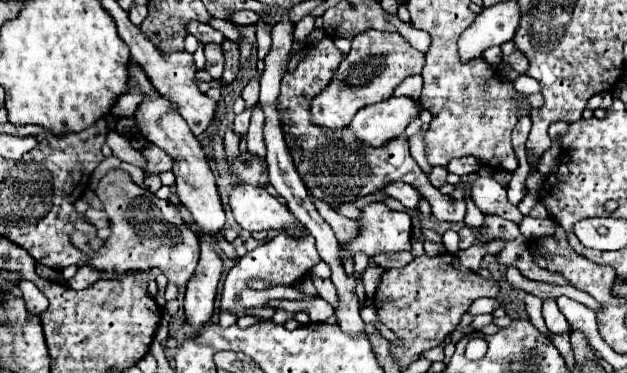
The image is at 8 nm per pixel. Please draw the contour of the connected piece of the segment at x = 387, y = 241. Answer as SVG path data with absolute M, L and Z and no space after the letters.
M372 202L360 210L360 218L356 220L356 224L358 224L358 234L352 240L340 244L340 260L344 260L346 256L354 256L358 252L372 258L382 252L398 252L398 250L412 248L412 242L410 242L412 240L412 220L408 212L396 212L396 210L390 210L382 202Z

